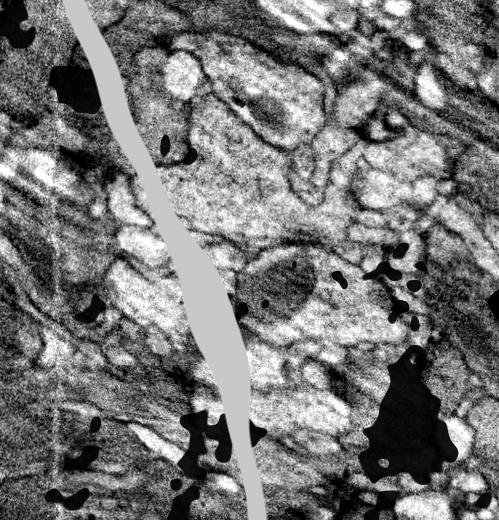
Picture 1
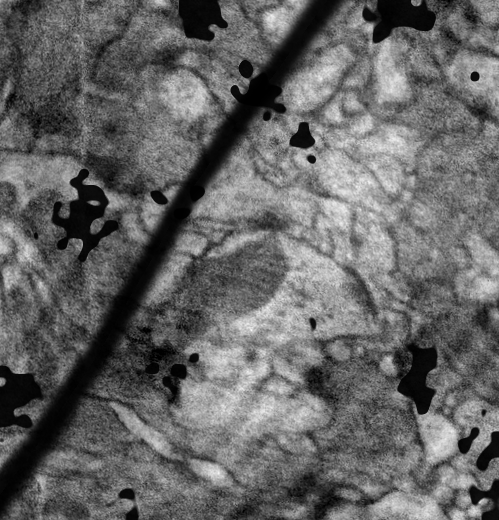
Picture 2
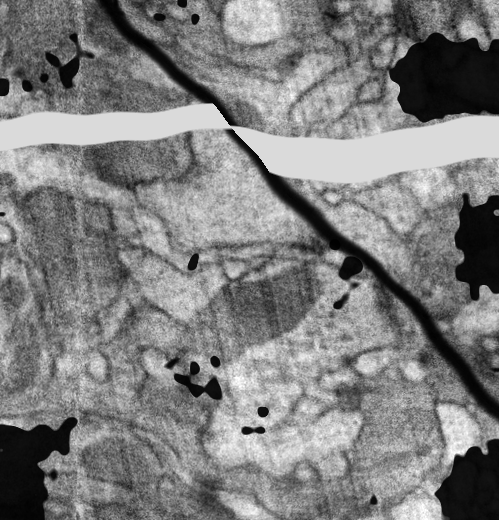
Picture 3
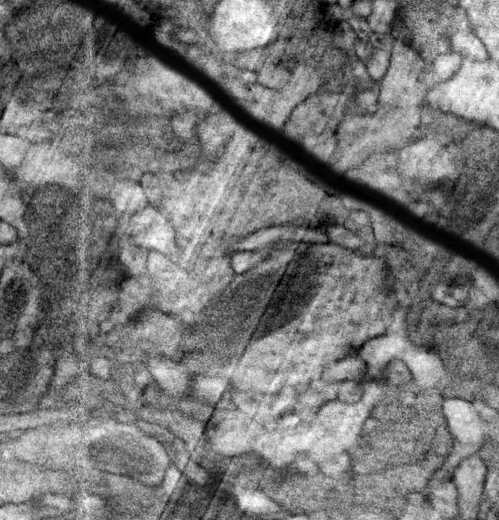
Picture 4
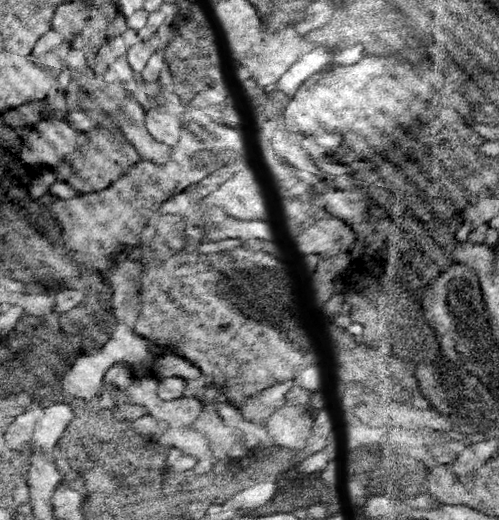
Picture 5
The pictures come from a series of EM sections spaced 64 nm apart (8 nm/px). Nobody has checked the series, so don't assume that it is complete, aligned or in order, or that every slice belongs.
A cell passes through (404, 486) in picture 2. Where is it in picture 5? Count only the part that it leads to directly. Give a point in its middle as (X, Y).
(66, 503)

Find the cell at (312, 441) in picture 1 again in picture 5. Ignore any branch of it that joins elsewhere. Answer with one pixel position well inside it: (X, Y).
(175, 463)

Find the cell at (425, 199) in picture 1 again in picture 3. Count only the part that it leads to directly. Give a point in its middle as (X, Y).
(401, 211)

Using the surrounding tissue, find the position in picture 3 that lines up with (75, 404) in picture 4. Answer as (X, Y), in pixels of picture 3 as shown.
(71, 407)

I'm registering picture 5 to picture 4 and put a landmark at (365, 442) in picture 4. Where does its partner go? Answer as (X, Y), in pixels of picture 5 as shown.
(152, 438)

